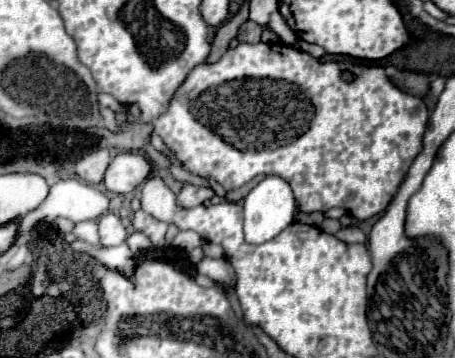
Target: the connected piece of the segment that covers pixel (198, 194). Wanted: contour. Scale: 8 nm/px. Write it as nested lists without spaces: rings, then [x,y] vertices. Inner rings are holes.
[[[185,185],[181,189],[181,193],[177,195],[177,205],[183,209],[191,209],[201,205],[203,201],[211,199],[215,193],[213,189],[205,189],[205,187],[195,187],[195,185]]]

